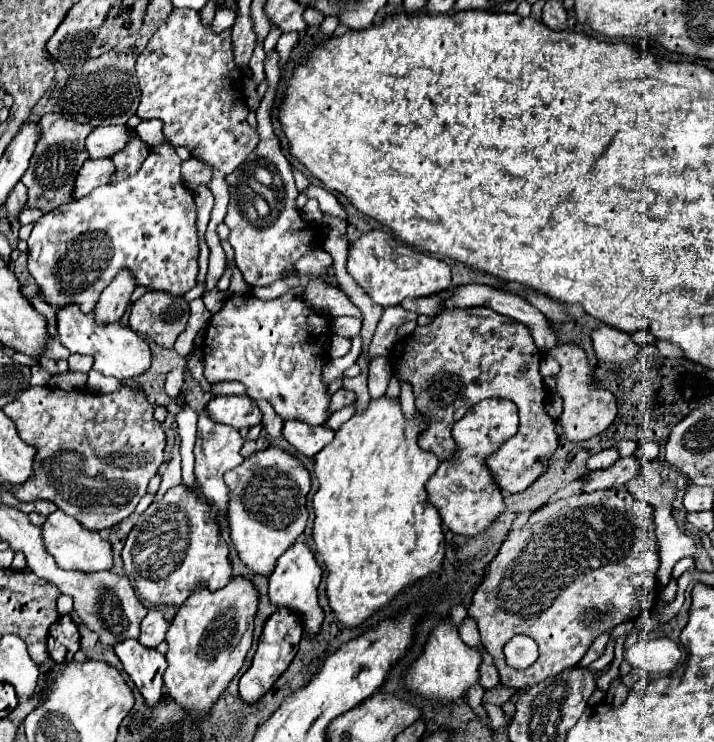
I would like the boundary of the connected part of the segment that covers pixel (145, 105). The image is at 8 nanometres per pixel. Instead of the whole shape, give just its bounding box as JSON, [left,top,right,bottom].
[136,10,260,290]

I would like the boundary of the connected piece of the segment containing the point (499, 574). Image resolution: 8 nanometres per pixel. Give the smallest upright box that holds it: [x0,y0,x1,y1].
[468,488,660,690]

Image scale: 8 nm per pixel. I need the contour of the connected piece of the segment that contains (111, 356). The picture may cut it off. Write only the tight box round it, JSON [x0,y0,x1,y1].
[58,306,152,380]

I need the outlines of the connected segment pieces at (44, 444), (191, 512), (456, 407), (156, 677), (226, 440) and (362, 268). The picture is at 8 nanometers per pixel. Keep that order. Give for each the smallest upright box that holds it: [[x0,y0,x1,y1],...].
[[2,386,166,530],[122,484,232,606],[390,308,558,492],[114,640,166,706],[194,410,244,514],[348,230,450,308]]

